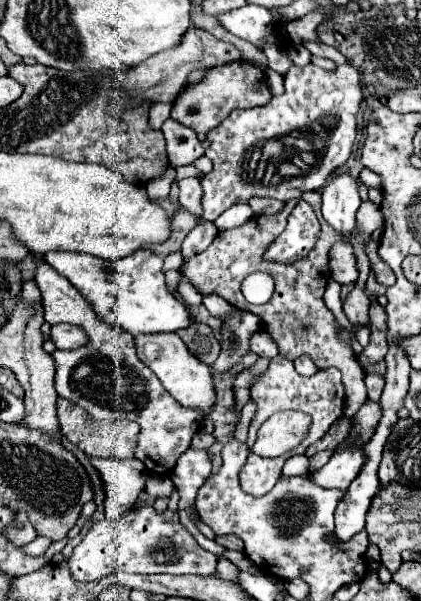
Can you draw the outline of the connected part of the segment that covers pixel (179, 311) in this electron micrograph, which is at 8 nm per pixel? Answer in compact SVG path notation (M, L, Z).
M142 249L118 261L106 261L84 253L50 251L44 255L44 261L50 263L52 269L66 277L86 297L102 321L114 323L132 335L176 333L196 323L196 317L192 317L188 305L170 293L166 277L162 273L162 259L152 251Z

